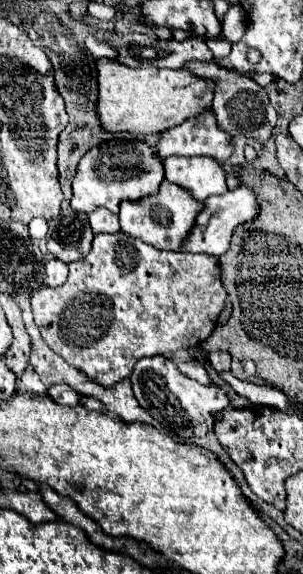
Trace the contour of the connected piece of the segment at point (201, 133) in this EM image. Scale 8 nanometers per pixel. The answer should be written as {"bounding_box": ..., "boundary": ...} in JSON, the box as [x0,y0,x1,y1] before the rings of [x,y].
{"bounding_box":[157,112,231,164],"boundary":[[[203,112],[203,116],[171,128],[171,132],[161,132],[157,152],[161,158],[203,154],[223,164],[231,156],[231,136],[217,128],[213,112]]]}

